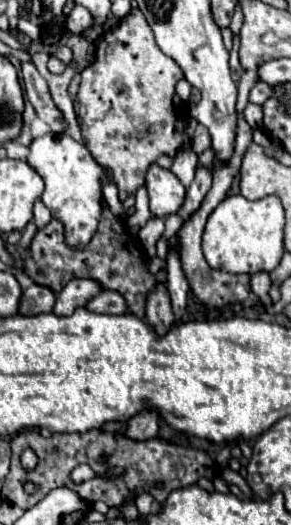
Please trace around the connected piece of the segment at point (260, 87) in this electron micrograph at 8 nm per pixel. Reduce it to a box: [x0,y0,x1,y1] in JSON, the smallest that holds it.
[250,81,274,105]

